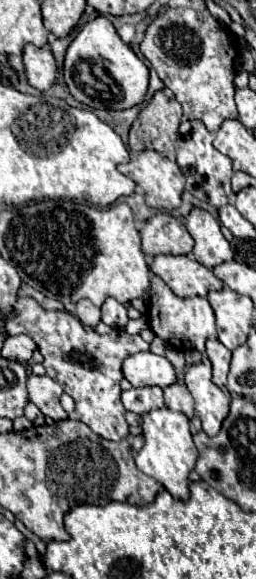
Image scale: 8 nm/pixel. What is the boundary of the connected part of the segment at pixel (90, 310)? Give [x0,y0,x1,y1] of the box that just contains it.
[77,299,101,327]

